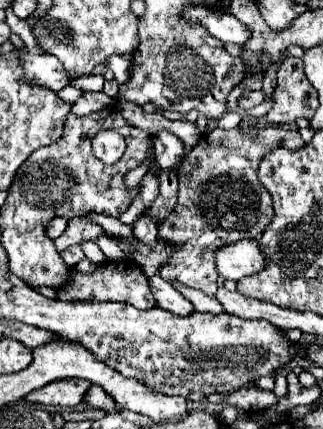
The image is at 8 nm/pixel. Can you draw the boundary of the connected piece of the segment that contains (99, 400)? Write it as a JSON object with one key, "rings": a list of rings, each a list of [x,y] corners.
{"rings":[[[92,385],[92,387],[88,389],[88,395],[84,397],[84,401],[86,401],[90,407],[94,407],[94,409],[104,409],[104,411],[106,411],[106,407],[114,405],[114,401],[110,399],[110,395],[108,395],[106,391],[102,391],[102,387],[96,387],[96,385]]]}

